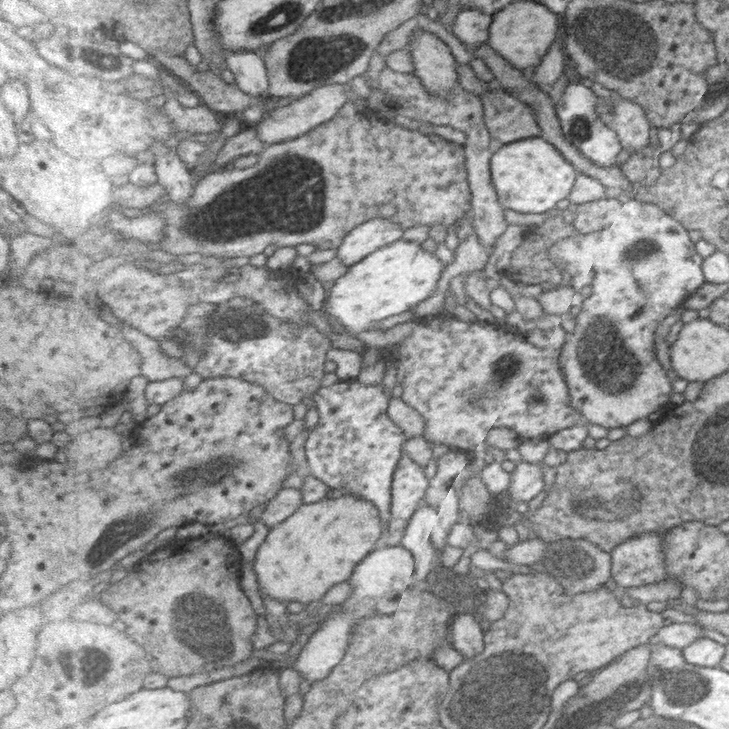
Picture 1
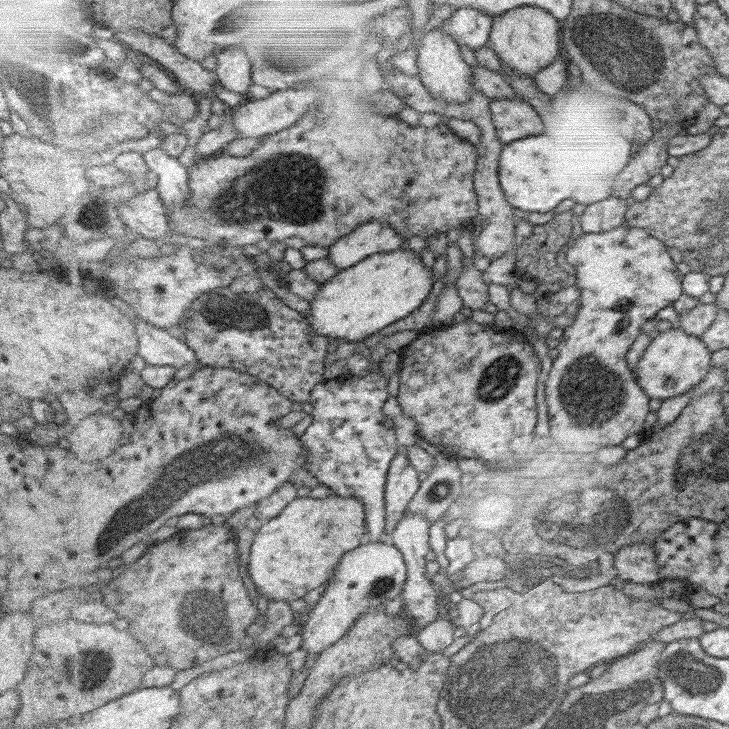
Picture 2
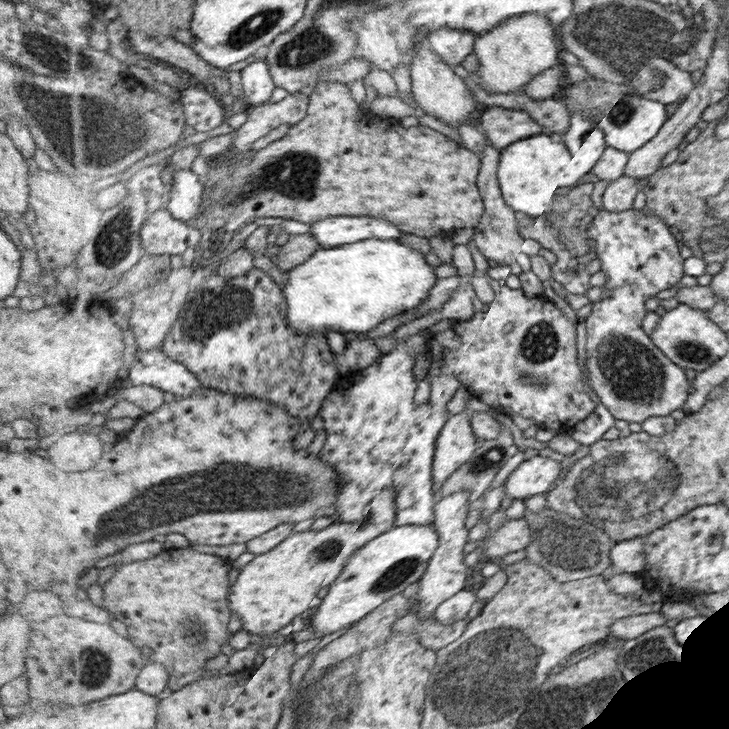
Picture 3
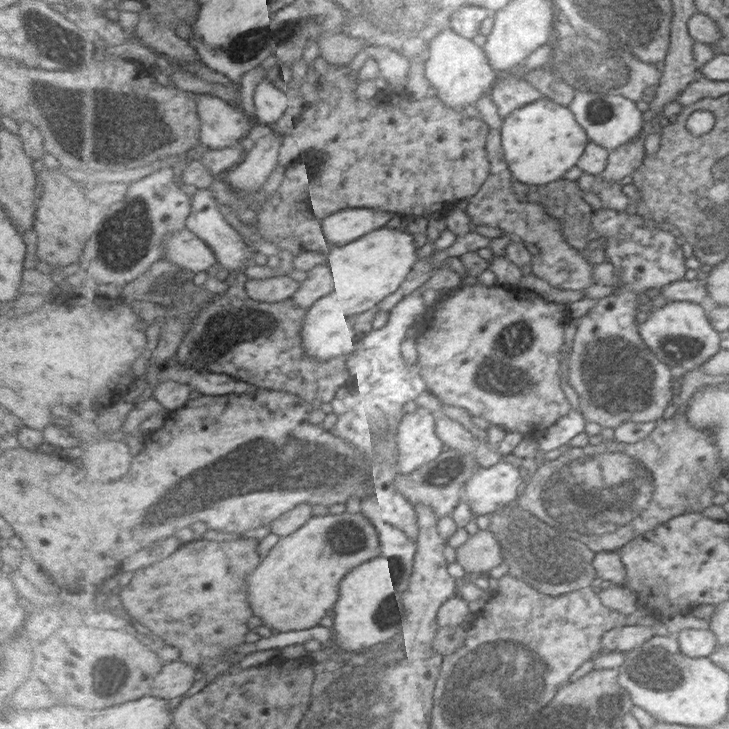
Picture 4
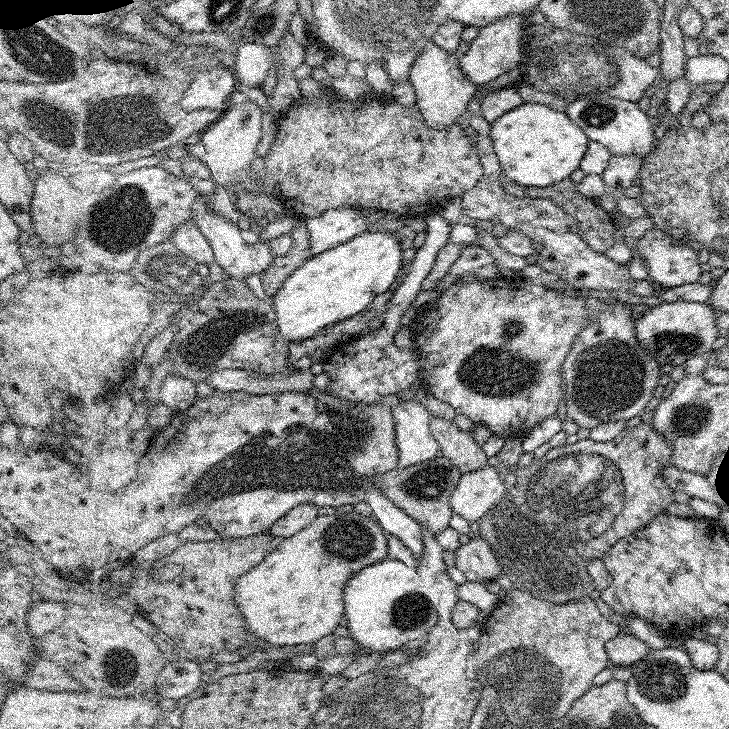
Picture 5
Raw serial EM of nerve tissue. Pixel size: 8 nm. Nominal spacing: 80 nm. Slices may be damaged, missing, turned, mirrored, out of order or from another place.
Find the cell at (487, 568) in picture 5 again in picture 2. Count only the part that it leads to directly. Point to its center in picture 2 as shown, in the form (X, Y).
(488, 569)

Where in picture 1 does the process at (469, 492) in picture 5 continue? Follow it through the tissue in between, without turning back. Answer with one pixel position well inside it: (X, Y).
(526, 483)

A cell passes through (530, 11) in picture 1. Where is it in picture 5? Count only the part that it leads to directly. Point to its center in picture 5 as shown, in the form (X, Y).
(499, 48)

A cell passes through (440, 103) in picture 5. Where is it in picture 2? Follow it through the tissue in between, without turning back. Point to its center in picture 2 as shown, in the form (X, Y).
(447, 75)

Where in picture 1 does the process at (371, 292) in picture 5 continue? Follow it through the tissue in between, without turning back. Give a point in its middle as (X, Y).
(402, 277)

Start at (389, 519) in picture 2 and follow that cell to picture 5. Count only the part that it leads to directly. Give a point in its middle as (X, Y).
(416, 443)

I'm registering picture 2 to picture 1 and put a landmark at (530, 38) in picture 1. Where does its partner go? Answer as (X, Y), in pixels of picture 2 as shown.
(534, 38)

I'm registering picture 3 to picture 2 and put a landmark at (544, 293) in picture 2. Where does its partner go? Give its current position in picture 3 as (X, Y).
(563, 267)

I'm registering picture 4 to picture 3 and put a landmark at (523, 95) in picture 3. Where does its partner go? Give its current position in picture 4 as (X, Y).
(528, 62)

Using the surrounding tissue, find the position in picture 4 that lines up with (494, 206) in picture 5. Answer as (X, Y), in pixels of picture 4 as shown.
(498, 210)

